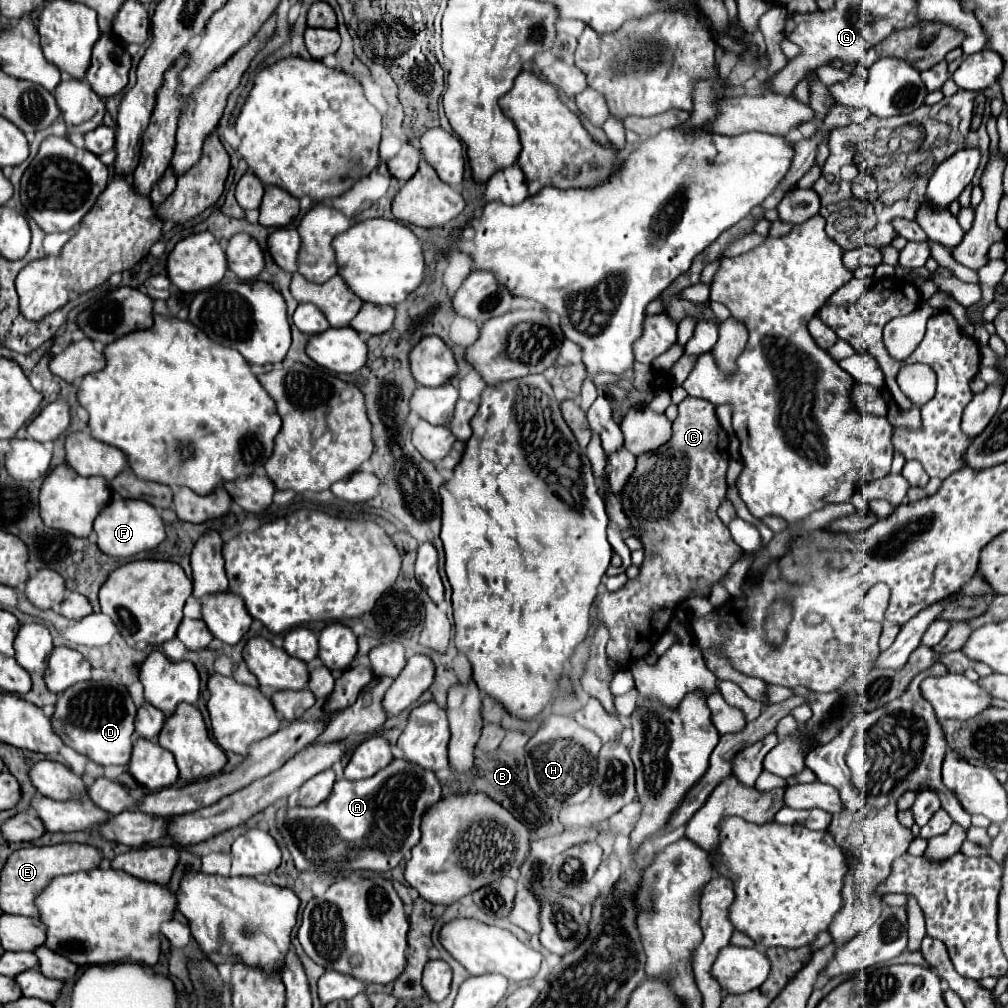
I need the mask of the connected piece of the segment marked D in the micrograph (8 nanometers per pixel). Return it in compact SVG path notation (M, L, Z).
M83 681L59 695L51 723L65 745L97 765L127 765L133 745L135 711L137 707L125 685L113 681Z

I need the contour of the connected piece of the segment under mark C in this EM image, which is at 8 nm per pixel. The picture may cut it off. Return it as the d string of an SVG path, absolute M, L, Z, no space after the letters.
M685 397L679 403L679 415L673 421L673 437L669 445L663 445L655 453L643 453L637 457L637 467L623 489L621 503L633 527L641 531L645 561L641 563L639 575L635 579L627 581L625 587L615 593L601 591L593 603L595 615L607 625L611 633L611 639L607 643L607 655L609 667L613 671L625 669L633 661L643 659L655 647L659 637L667 631L673 609L691 595L707 597L711 585L719 581L741 557L741 547L731 541L728 527L717 516L717 509L727 493L725 471L729 465L729 455L723 451L727 449L727 445L727 433L717 421L715 405L705 399Z

